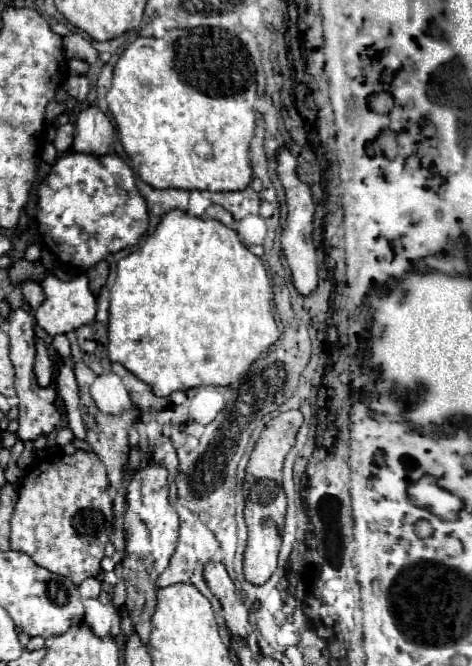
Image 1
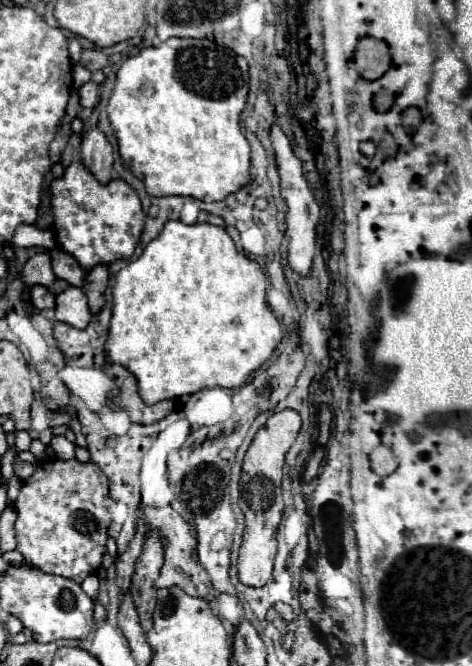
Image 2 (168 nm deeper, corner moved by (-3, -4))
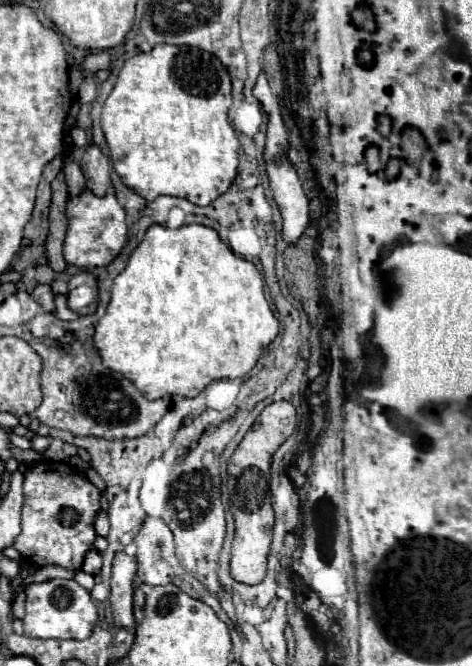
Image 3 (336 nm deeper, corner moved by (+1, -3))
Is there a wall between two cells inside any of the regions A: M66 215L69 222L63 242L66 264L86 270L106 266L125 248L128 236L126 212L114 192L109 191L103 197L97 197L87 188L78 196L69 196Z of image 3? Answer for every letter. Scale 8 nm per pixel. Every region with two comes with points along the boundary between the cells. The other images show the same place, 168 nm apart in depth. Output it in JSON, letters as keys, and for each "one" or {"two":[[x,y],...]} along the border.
{"A":"one"}

